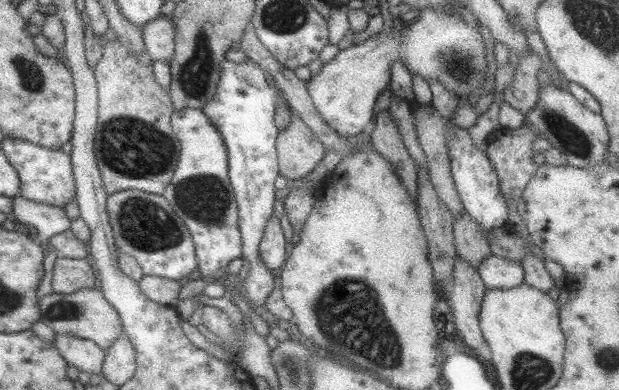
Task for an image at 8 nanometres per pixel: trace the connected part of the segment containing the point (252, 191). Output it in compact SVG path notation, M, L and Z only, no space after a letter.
M253 59L240 63L224 60L211 100L201 107L212 125L222 136L228 149L229 181L239 208L239 228L243 239L243 257L250 262L250 274L244 280L243 289L256 305L264 305L266 296L278 287L277 272L268 269L261 261L259 245L264 228L274 212L275 181L279 175L277 137L279 129L275 111L279 101L285 101L284 92L268 83L266 70Z

